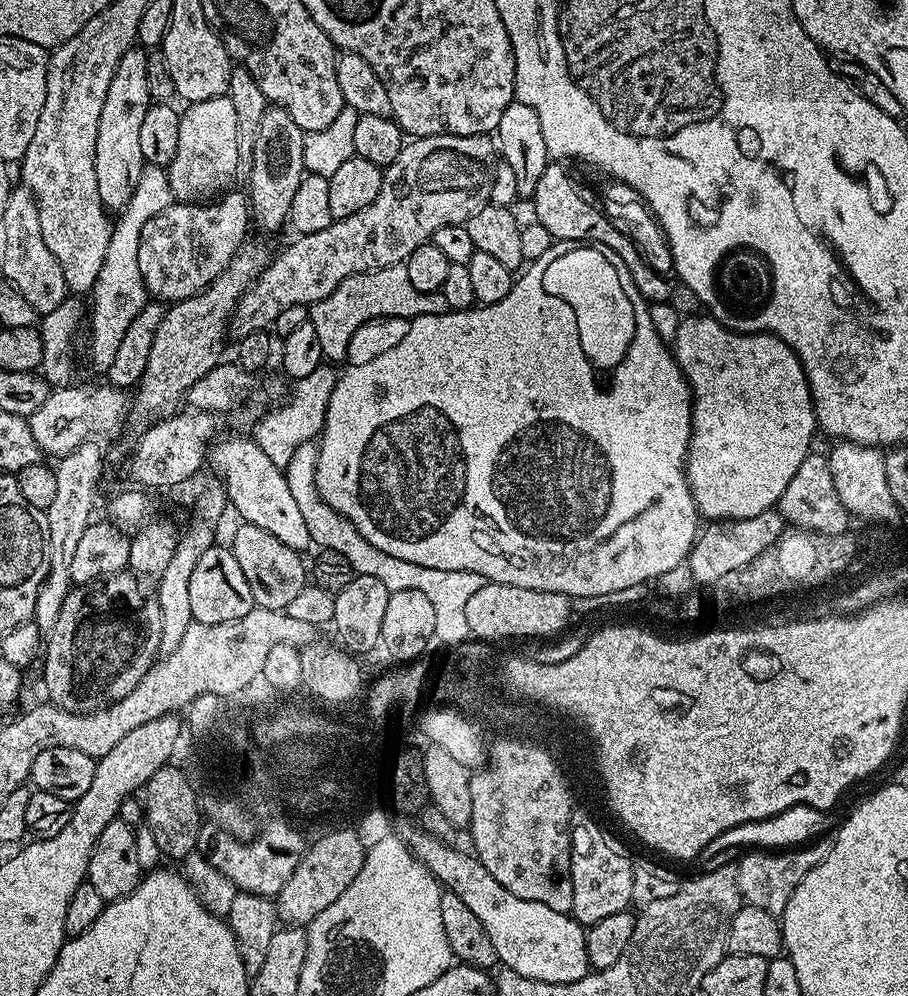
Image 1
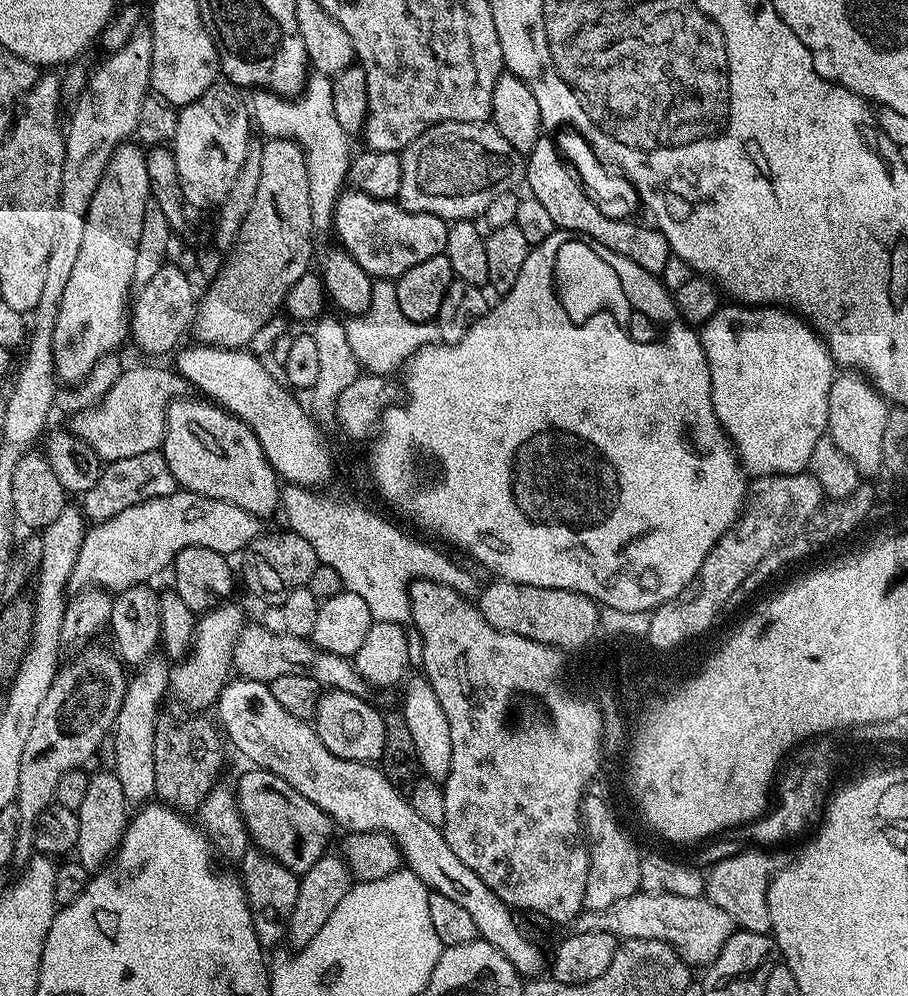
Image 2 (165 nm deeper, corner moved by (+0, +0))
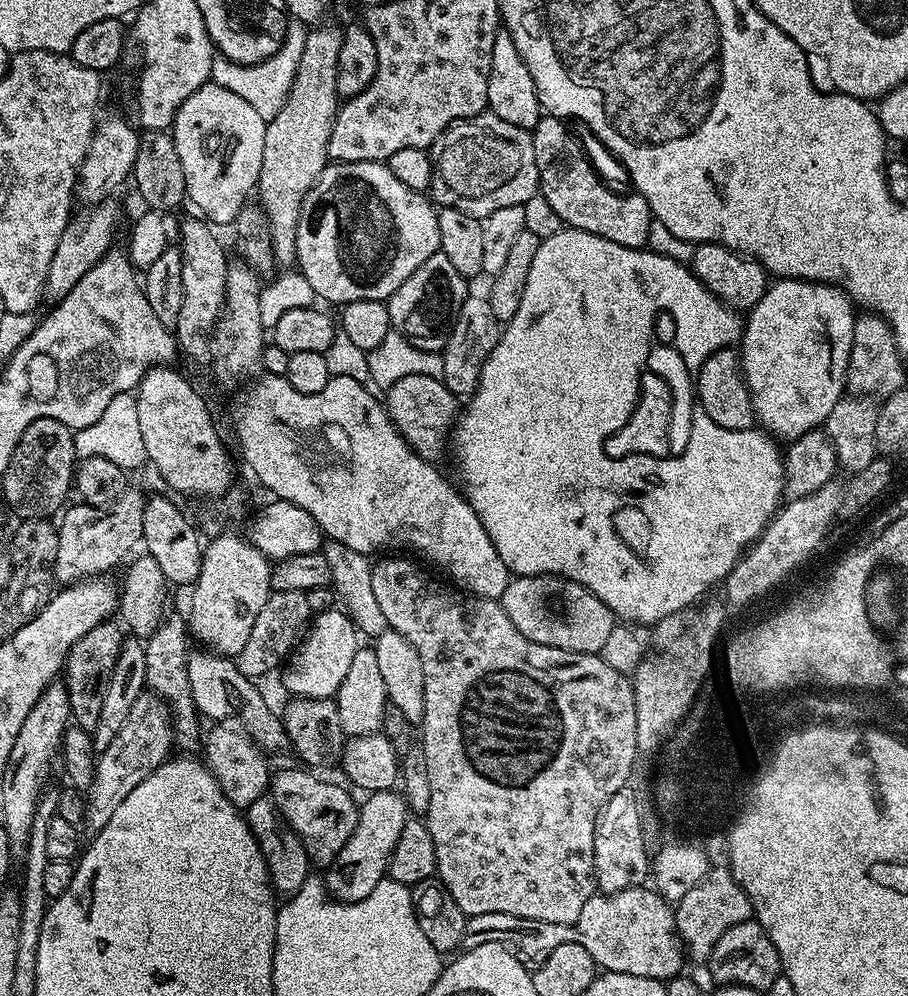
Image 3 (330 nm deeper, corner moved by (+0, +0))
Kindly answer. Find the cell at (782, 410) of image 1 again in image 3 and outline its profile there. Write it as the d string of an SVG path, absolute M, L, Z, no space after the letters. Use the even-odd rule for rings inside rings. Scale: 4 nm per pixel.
M783 278L769 283L766 294L762 294L760 301L747 313L744 335L738 341L743 378L752 396L755 419L763 431L777 441L791 442L823 425L830 410L838 406L846 392L856 317L852 299L837 285Z

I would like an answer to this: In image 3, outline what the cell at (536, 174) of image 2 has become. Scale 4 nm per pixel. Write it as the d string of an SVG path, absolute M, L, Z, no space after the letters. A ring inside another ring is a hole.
M544 114L532 132L540 179L538 192L550 202L561 225L598 234L598 238L618 242L618 246L644 248L650 238L650 226L654 223L646 198L635 190L627 194L615 192L601 182L594 166L590 166L590 158L586 158L586 150L575 131L567 127L569 125L565 121Z

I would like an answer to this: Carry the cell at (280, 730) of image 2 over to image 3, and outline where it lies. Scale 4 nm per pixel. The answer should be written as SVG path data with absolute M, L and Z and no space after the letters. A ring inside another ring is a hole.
M208 650L189 651L188 666L190 689L193 691L193 702L201 717L209 716L212 722L228 722L232 716L232 696L236 699L236 712L240 715L239 723L265 753L273 754L280 747L285 747L284 721L268 709L264 696L236 669L237 661L227 656L213 654ZM233 688L233 692L232 692ZM244 723L244 724L243 724Z

